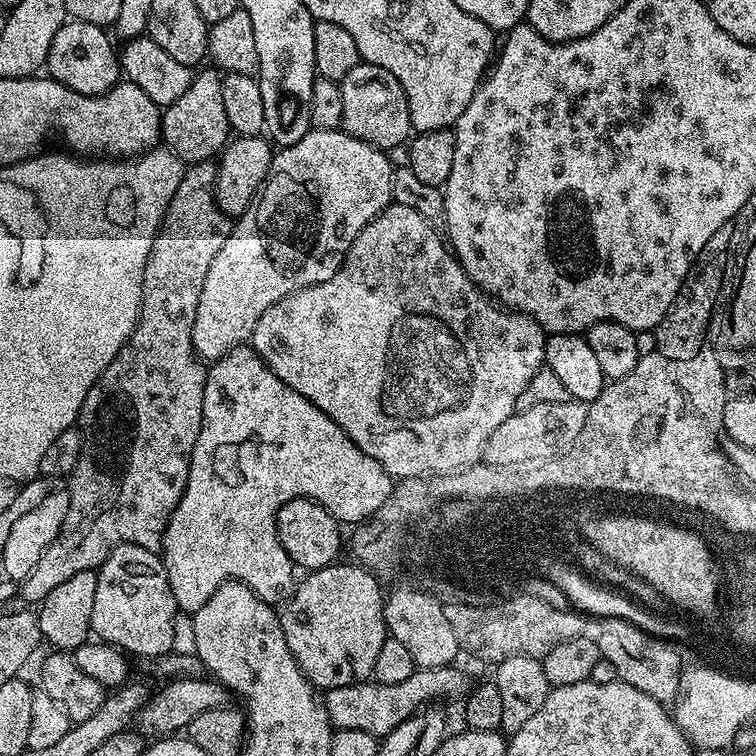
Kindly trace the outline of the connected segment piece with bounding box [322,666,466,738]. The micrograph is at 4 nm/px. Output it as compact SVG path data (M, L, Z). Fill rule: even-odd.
M452 666L447 668L417 668L414 674L410 674L410 678L406 678L406 682L394 682L393 684L361 682L350 686L330 688L322 696L324 708L328 711L328 717L332 720L333 729L366 730L366 734L383 738L390 734L390 730L402 726L402 722L406 722L406 718L413 716L417 710L423 709L433 702L440 702L436 700L448 700L451 696L463 697L466 692L464 676L460 672L455 672L454 669L455 667Z

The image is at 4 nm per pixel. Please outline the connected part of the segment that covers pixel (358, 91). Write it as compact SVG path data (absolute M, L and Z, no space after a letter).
M362 62L358 66L354 66L354 70L350 70L350 74L346 74L346 78L340 81L340 89L342 90L340 128L354 138L375 148L393 150L392 148L398 147L400 143L403 145L413 135L414 129L410 122L410 106L406 102L406 94L398 82L398 78L394 78L394 74L390 74L390 70L382 70L382 66Z

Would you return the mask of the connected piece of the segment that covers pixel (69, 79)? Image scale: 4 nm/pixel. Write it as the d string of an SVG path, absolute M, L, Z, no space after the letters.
M65 19L58 34L54 34L54 42L50 44L47 75L78 94L106 95L115 84L121 83L122 69L117 49L112 49L113 37L108 37L104 32L107 31L94 22Z

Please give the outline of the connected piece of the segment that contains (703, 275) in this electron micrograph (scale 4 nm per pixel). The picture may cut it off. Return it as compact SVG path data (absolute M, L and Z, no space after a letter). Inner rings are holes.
M732 224L722 226L714 238L700 252L695 264L686 274L680 293L674 298L670 310L662 323L654 331L656 334L656 351L666 358L694 358L705 351L704 339L708 336L708 323L712 320L712 311L716 308L716 299L724 288L724 271L728 268L728 247L732 244Z

